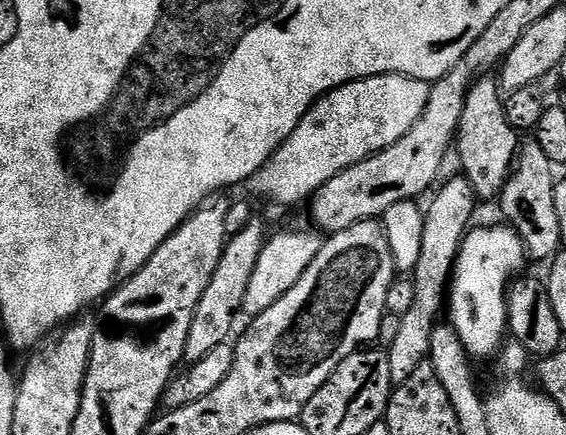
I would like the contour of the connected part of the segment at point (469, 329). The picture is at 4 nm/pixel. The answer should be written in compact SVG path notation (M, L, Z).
M474 226L467 231L448 285L448 320L456 334L460 334L460 342L471 358L490 356L503 347L502 335L505 337L508 332L506 294L512 281L521 273L518 271L528 264L526 248L517 232L509 226L501 227Z

